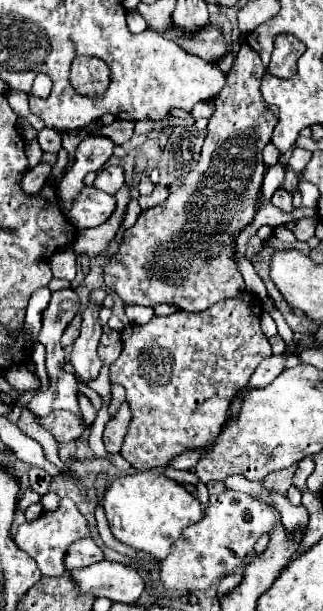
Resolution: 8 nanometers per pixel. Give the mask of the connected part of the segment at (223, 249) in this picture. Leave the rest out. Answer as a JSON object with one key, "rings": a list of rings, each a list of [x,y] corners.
{"rings":[[[241,44],[235,64],[227,74],[227,84],[213,100],[215,112],[209,118],[207,138],[197,166],[171,184],[171,196],[163,204],[141,212],[137,222],[123,232],[119,252],[115,256],[107,256],[109,262],[103,268],[105,284],[117,292],[125,304],[171,304],[187,312],[201,312],[219,300],[235,298],[245,290],[243,276],[231,258],[231,236],[235,230],[243,230],[253,220],[257,192],[265,174],[261,152],[267,142],[271,142],[271,134],[277,124],[277,116],[267,108],[267,102],[259,92],[265,72],[267,68],[263,68],[259,54],[249,44]]]}

